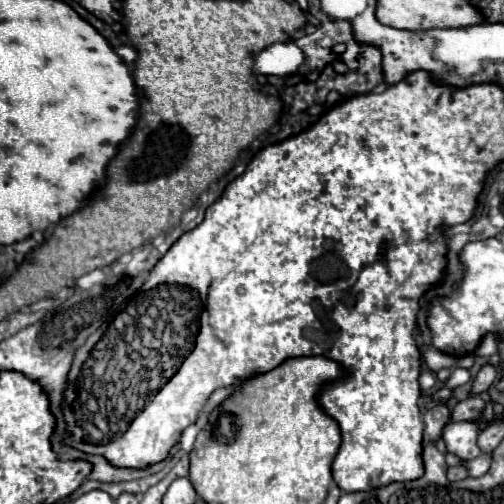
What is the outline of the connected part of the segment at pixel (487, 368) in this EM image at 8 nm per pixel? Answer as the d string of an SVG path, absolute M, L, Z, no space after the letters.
M486 363L486 365L480 367L480 371L478 371L476 379L474 379L472 391L474 391L474 393L484 393L484 391L488 391L488 389L494 385L496 379L498 379L498 369L492 367L490 363Z

